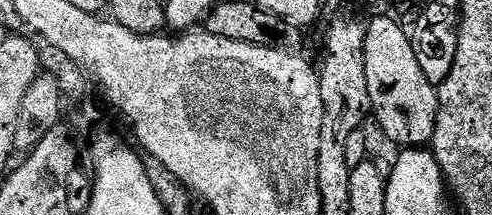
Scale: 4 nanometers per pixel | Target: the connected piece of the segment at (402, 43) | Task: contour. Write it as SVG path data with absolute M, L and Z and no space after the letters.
M378 16L366 27L364 70L368 73L368 94L372 94L372 116L382 132L399 149L420 148L434 139L438 125L438 89L424 78L416 58L411 33L390 16Z

